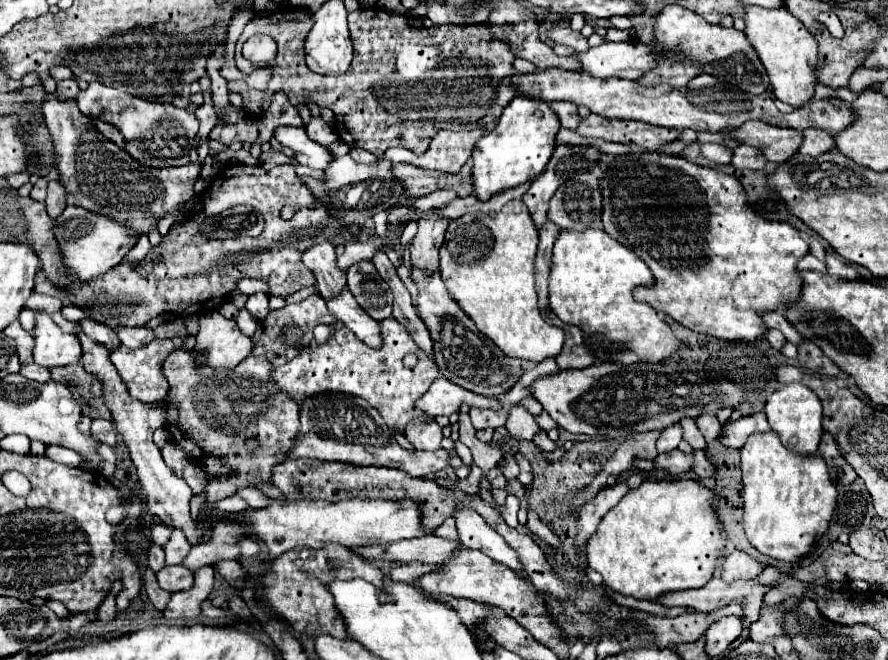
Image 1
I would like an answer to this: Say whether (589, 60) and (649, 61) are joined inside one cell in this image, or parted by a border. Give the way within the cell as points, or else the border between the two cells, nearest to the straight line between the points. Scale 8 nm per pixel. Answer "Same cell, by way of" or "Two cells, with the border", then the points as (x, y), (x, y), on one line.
Same cell, by way of (604, 69)

